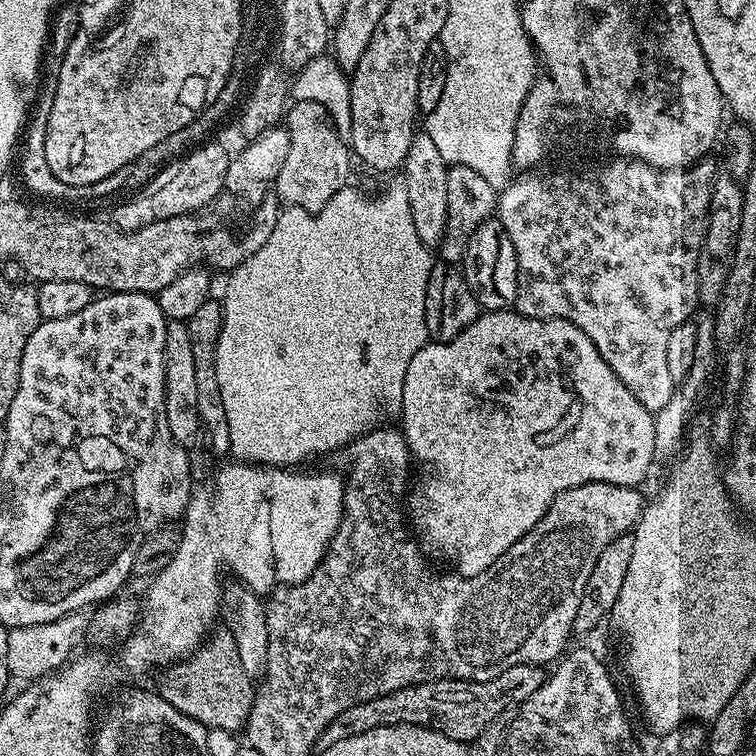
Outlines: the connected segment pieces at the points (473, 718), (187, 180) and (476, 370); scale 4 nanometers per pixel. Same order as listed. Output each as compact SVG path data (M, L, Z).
M519 664L504 670L495 678L485 682L460 679L438 679L430 682L415 683L414 686L402 687L390 694L379 695L367 702L344 710L330 722L326 730L319 736L317 749L328 749L343 738L354 734L365 733L366 730L378 726L418 725L445 734L455 741L469 744L476 740L485 729L496 721L502 713L514 705L520 705L541 688L546 679L543 667L535 664Z
M205 142L199 148L193 148L186 156L169 160L149 184L130 196L127 208L121 208L117 212L119 223L116 227L124 232L133 232L162 218L174 218L209 207L213 203L211 200L224 192L226 166L230 159L229 149L212 143Z
M505 310L503 312L485 312L481 311L474 322L470 322L470 326L466 326L466 330L462 330L462 334L458 334L458 338L447 342L429 342L425 344L422 350L418 350L418 354L414 354L414 358L410 358L410 367L406 369L406 382L402 382L402 402L398 413L399 419L404 419L402 423L402 431L408 448L412 451L415 471L420 471L420 477L415 477L414 488L420 491L420 496L409 495L406 500L406 512L410 517L410 528L414 533L421 549L429 557L437 556L440 560L445 560L449 564L451 571L457 576L473 576L474 574L482 574L482 570L486 570L486 566L490 566L502 554L506 554L506 550L510 550L510 546L514 546L514 542L518 542L518 538L522 538L527 532L534 527L546 514L546 510L554 502L554 498L558 498L558 494L562 494L566 490L570 490L574 486L582 486L590 482L610 482L618 486L630 486L635 488L643 485L643 480L647 478L648 471L652 468L652 459L657 459L655 450L655 415L646 410L646 406L642 406L642 402L638 402L638 398L634 398L634 394L630 394L630 390L626 390L626 386L622 386L622 382L618 378L618 374L614 374L614 370L610 370L610 366L602 358L602 354L598 354L598 350L594 346L594 342L590 342L590 338L586 338L586 334L582 334L582 330L578 330L578 326L574 326L565 320L531 320L529 316L524 316L521 312L515 310Z

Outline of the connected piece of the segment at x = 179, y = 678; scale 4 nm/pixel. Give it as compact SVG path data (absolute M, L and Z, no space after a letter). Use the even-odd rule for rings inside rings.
M216 630L190 656L185 656L164 676L160 697L174 710L182 710L205 728L221 728L239 733L247 725L252 709L254 681L246 674L238 655L238 642L226 630ZM220 631L220 632L219 632Z

